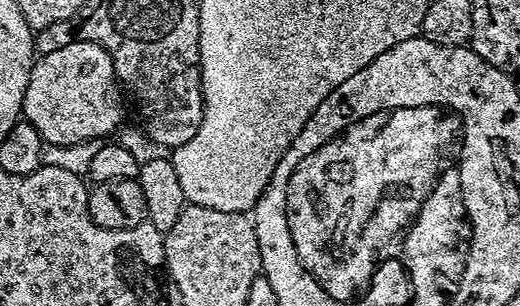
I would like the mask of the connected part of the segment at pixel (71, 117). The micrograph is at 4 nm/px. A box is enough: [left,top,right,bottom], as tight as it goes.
[22,41,123,147]

